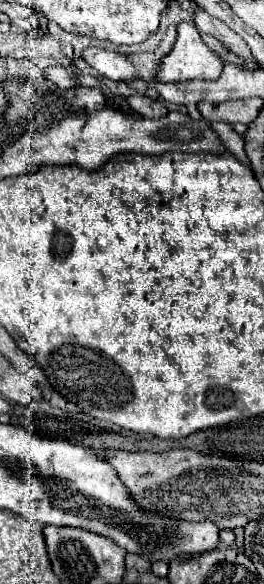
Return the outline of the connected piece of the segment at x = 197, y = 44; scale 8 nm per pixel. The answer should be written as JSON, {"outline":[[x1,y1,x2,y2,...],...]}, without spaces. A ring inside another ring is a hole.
{"outline":[[182,21,178,25,178,39,170,55,162,59,160,81,184,83,190,79,212,81,218,79,224,69,224,59,212,51,200,37,194,21]]}

